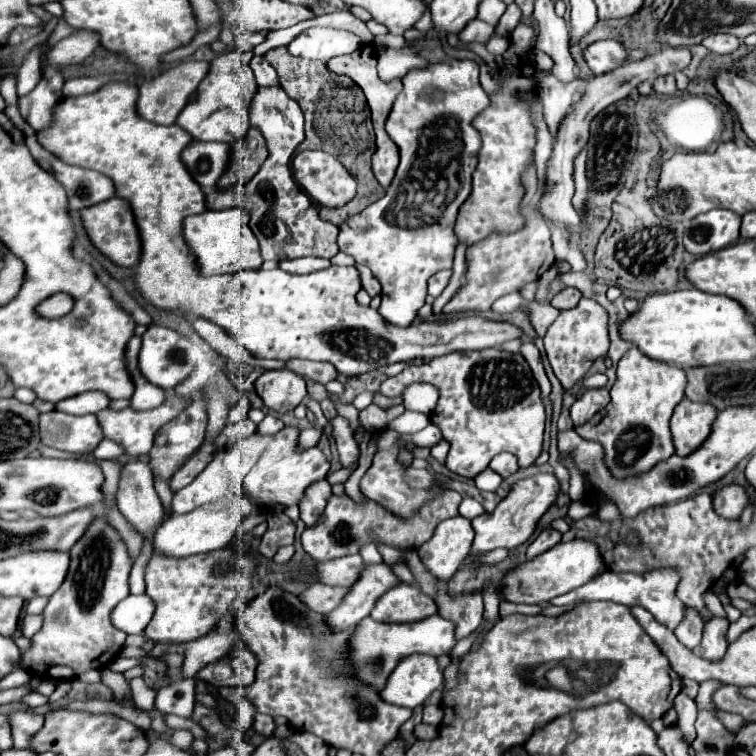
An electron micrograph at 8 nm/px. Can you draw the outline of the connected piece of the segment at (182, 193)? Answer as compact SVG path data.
M106 84L94 94L66 98L54 108L54 122L48 130L38 132L38 140L44 148L54 152L60 160L92 168L106 174L114 180L116 194L126 198L134 210L138 230L142 232L142 258L136 270L136 286L142 296L162 310L182 310L194 318L206 318L230 332L244 348L248 348L258 358L306 358L306 360L324 360L334 364L340 374L360 376L372 370L384 370L394 362L408 362L414 358L436 358L450 352L468 352L482 350L490 346L502 346L508 340L522 336L522 330L510 322L496 322L482 316L460 316L444 322L414 322L406 328L386 324L378 310L370 306L360 306L356 294L360 286L360 274L354 266L330 266L326 270L310 274L290 274L280 268L276 270L242 270L236 274L214 274L202 276L198 272L196 258L188 248L182 236L182 222L186 216L206 212L206 196L200 184L190 176L182 164L182 148L192 140L178 124L160 126L148 122L136 112L138 88L130 84Z

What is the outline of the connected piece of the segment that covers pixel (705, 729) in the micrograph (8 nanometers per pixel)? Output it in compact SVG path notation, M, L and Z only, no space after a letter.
M706 680L700 684L696 706L698 706L698 718L696 718L696 738L692 742L692 748L696 752L706 750L722 750L730 752L734 734L730 734L724 724L716 716L716 704L712 700L712 694L722 686L718 680Z

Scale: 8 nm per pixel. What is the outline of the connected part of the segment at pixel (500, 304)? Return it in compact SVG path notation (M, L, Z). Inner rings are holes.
M514 292L514 294L506 294L506 296L502 296L498 302L494 302L492 310L498 312L498 314L508 314L508 312L518 310L522 304L524 304L522 294L520 294L520 292Z

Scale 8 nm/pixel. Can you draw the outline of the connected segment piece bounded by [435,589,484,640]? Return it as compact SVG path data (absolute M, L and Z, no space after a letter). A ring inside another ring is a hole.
M438 589L435 599L438 600L440 614L454 624L456 640L470 636L472 634L470 630L480 626L482 612L484 612L482 594L472 592L472 594L462 594L462 598L450 598L444 590L441 594ZM454 604L458 604L458 606L454 606Z

